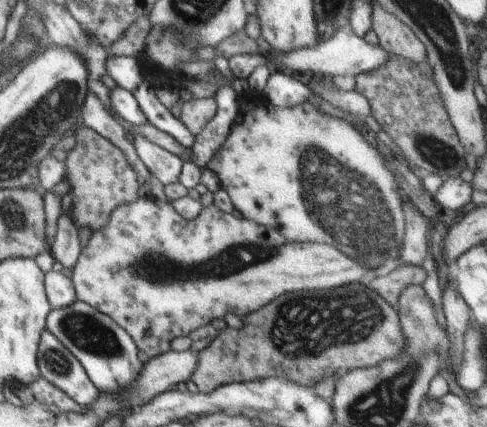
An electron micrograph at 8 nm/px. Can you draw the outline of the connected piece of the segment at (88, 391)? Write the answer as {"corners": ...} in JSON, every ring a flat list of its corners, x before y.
{"corners":[[44,330,38,352,42,376,79,405,88,407,100,396,83,363,50,331]]}

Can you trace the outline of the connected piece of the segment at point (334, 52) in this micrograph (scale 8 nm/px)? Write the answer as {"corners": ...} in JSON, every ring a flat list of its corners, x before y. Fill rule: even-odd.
{"corners":[[349,28,340,30,328,41,318,43,313,47,296,49,289,53,278,53,265,47,265,52,260,55,236,55,229,58,229,67,236,79,246,80,252,71,260,64,266,64,272,70,279,70,291,74,293,70,304,72,308,75,319,75,322,78,332,79,334,76,354,76,365,73,384,63,388,63,394,55,390,55,379,44,373,46,366,40,356,36]]}

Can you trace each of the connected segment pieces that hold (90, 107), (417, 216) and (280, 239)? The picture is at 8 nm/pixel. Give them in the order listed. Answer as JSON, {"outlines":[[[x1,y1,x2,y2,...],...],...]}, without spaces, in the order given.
{"outlines":[[[87,91,87,96,81,107,81,125,86,125,112,141,120,147,132,164,133,168,144,176,148,182,151,178,151,172,136,154,134,144,128,140,126,130,119,123,119,120,107,109,107,106,98,98,97,94]],[[408,199,403,202,405,214,405,235,401,244,401,262,409,265,420,265,428,256,428,238,432,226,419,208]],[[151,196,146,198,146,200,140,197,140,200,135,200,134,203,121,205,120,208,116,209,116,212,113,212,109,224,102,231,94,231,92,233,87,246,81,250,78,262,74,265,71,279,77,300,92,305,101,313,115,320,116,324,121,325,134,338,140,352,140,358,146,362,172,350,170,342,174,338,188,336,192,330,197,330,202,328,202,326,210,327,210,320,214,320,214,318,220,318,220,316,224,318,224,315,230,314,230,312,242,318,251,312,258,311,259,308,283,294,298,291,330,290,343,284,350,284,356,281,361,282,362,276,370,271,375,270,360,266,354,260,349,259,346,254,328,244,284,240,284,236,278,234,276,229,261,227,255,222,246,220,244,217,238,218,234,214,224,213,214,204,203,208,202,212,194,220,186,220,176,212,176,209,168,201,158,201]]]}

